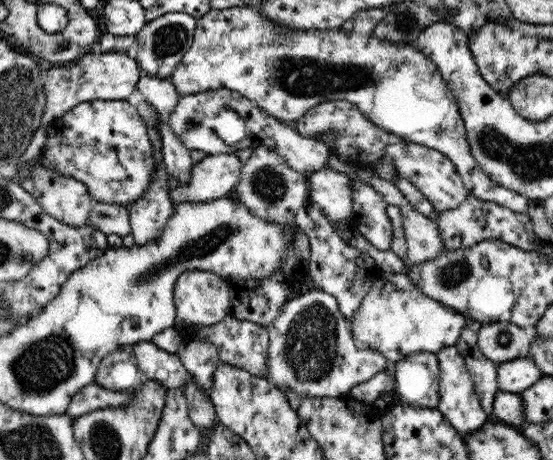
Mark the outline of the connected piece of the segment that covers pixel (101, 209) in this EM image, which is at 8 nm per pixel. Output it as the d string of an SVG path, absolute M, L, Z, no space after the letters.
M94 202L87 221L88 225L94 226L106 235L114 233L123 238L131 233L126 206Z

